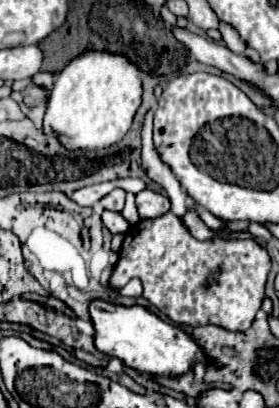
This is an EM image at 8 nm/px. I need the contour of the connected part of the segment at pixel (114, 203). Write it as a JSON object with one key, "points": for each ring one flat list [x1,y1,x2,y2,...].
{"points":[[113,189,113,193,109,193,105,197,105,201,101,201,101,207,109,209,109,211,123,211,123,205,125,205,125,191,123,189]]}

